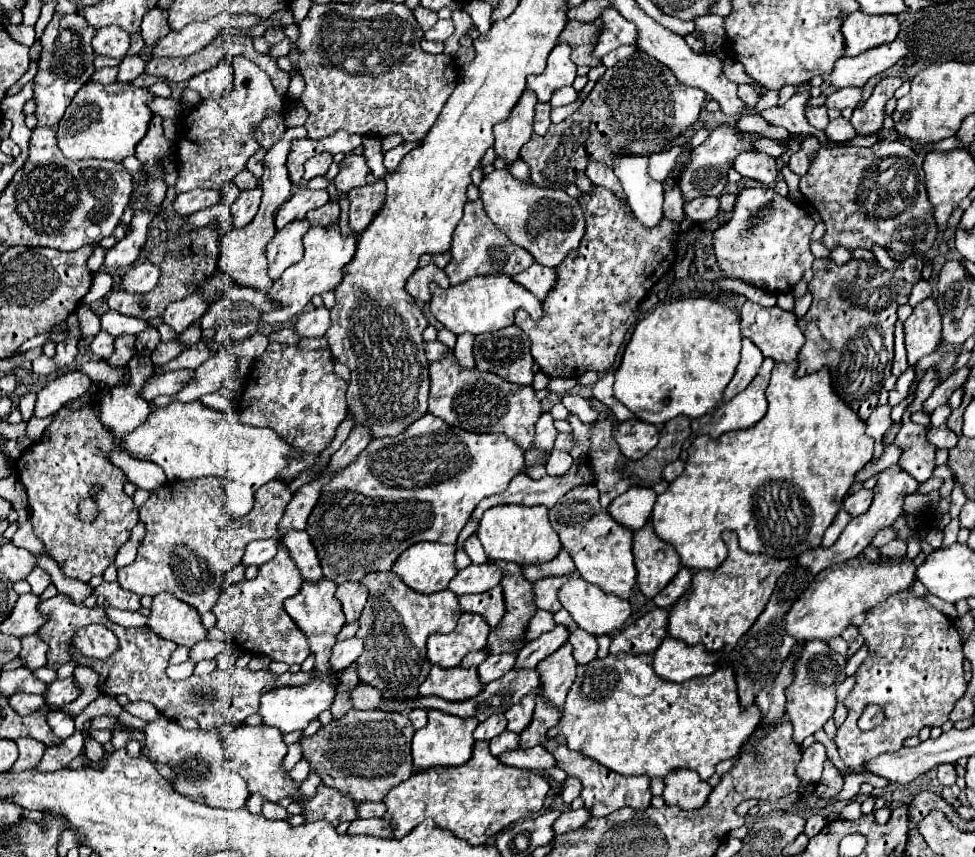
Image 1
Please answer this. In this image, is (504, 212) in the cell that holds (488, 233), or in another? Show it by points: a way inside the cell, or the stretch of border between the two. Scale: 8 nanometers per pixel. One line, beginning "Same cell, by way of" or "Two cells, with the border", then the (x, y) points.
Two cells, with the border (480, 199), (483, 202), (488, 218), (515, 245), (528, 250), (534, 256), (535, 261)

